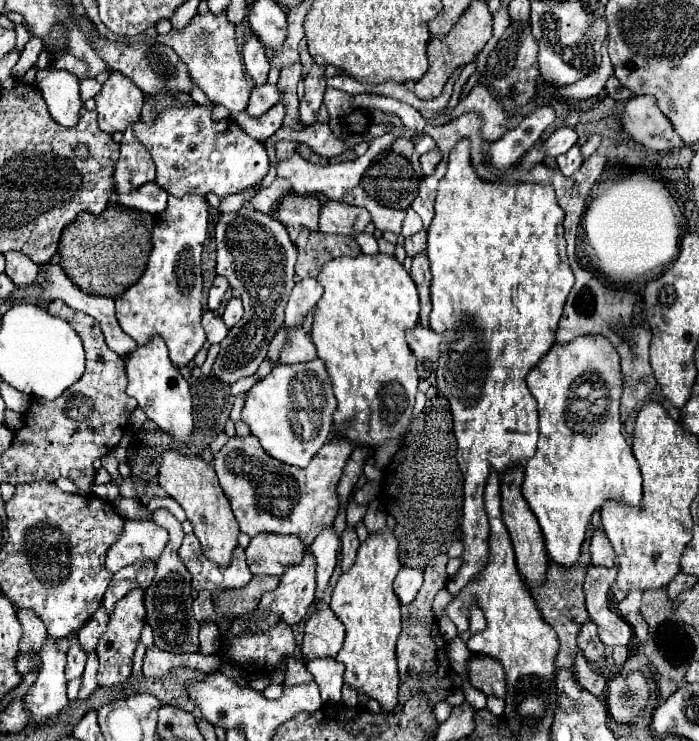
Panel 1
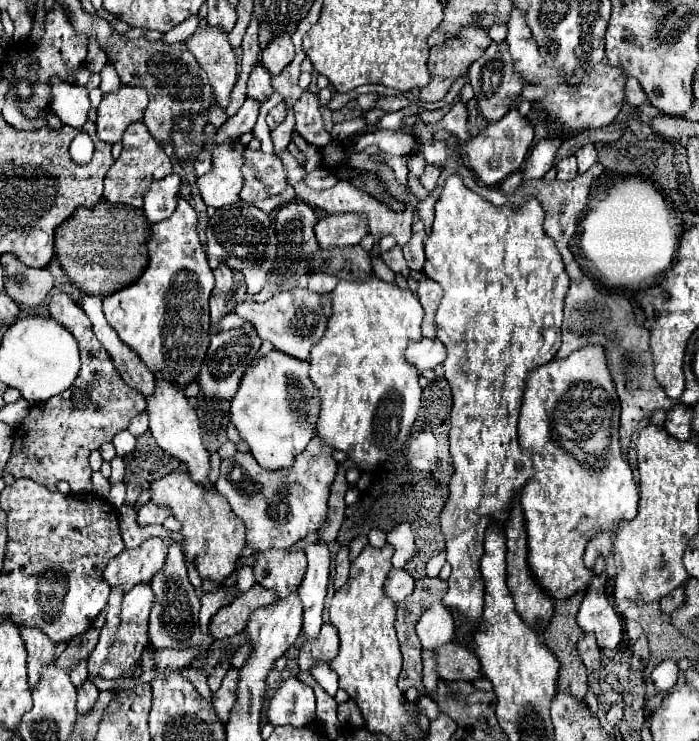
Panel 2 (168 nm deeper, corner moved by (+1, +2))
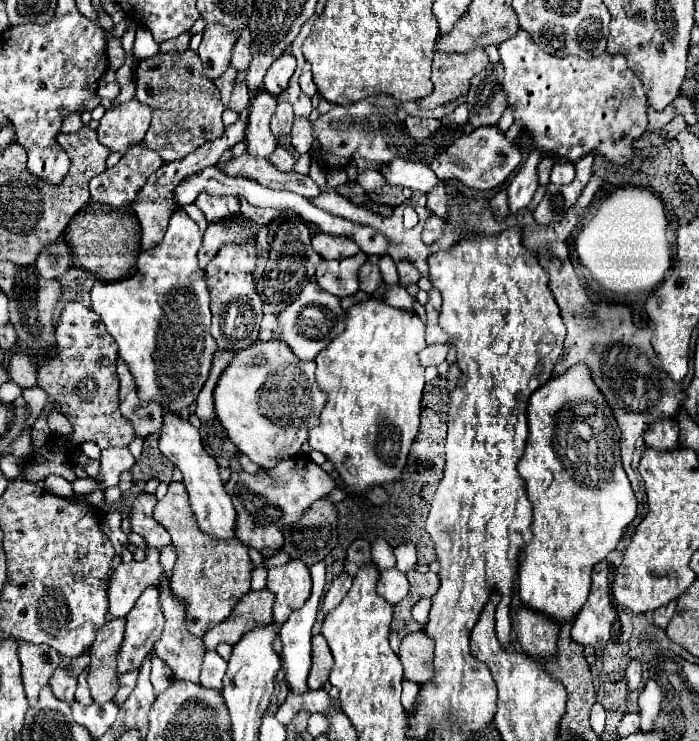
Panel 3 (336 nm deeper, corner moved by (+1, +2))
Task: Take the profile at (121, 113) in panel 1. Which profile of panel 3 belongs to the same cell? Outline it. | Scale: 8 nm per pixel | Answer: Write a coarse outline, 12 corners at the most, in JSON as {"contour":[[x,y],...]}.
{"contour":[[137,98],[105,110],[99,142],[125,154],[153,110]]}

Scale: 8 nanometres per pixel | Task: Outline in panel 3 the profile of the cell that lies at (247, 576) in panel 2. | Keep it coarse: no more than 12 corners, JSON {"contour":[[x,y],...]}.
{"contour":[[263,566],[253,568],[251,590],[263,590],[267,570]]}

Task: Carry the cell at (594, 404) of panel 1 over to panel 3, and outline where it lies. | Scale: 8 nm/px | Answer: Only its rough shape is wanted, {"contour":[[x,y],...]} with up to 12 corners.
{"contour":[[579,362],[529,398],[519,596],[575,618],[637,516]]}

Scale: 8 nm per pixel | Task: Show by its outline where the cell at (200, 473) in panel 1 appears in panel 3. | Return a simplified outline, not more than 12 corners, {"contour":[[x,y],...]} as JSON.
{"contour":[[183,482],[155,518],[171,534],[171,590],[203,638],[251,588],[247,546],[201,532]]}

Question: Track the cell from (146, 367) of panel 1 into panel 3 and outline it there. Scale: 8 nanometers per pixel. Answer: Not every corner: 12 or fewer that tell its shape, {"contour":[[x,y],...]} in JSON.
{"contour":[[167,412],[159,450],[203,532],[233,538],[235,508],[199,430]]}

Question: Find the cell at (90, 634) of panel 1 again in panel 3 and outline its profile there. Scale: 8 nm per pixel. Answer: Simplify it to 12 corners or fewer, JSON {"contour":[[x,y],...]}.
{"contour":[[89,652],[61,658],[51,688],[73,704],[77,676],[89,666]]}

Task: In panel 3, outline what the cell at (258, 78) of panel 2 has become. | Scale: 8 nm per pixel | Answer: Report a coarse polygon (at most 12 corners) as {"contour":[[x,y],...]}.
{"contour":[[267,90],[251,98],[245,140],[249,154],[269,158],[277,138],[269,120],[277,100]]}

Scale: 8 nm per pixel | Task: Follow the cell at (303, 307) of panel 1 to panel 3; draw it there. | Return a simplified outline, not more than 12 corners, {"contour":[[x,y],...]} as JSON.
{"contour":[[367,254],[323,260],[317,284],[335,296],[359,290],[357,268]]}

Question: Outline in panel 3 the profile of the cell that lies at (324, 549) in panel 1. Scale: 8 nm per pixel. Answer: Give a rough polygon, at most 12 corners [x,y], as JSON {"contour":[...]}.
{"contour":[[325,562],[311,566],[309,600],[281,628],[283,670],[307,690],[311,630],[325,588]]}

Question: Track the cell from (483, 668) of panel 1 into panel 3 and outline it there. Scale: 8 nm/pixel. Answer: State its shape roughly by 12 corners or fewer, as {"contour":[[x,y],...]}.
{"contour":[[425,632],[407,634],[399,658],[405,680],[433,678],[435,640]]}

